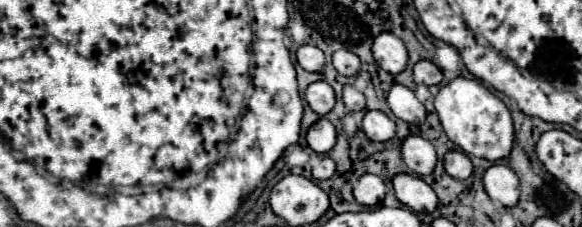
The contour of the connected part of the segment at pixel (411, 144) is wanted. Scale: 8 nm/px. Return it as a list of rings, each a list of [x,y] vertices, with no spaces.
[[[409,135],[407,139],[403,139],[401,157],[405,165],[417,175],[429,175],[437,163],[435,147],[421,135]]]

